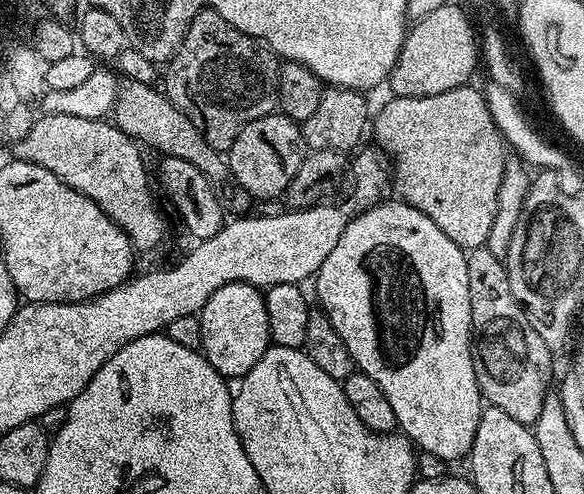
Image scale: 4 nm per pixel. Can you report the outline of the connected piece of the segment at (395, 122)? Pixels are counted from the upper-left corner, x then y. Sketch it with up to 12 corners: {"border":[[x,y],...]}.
{"border":[[483,90],[391,96],[392,185],[483,248],[508,156]]}

